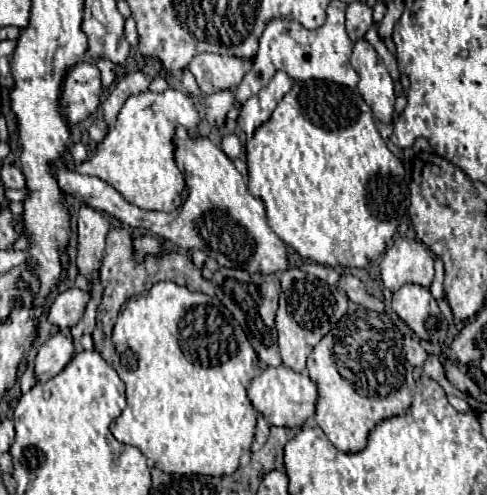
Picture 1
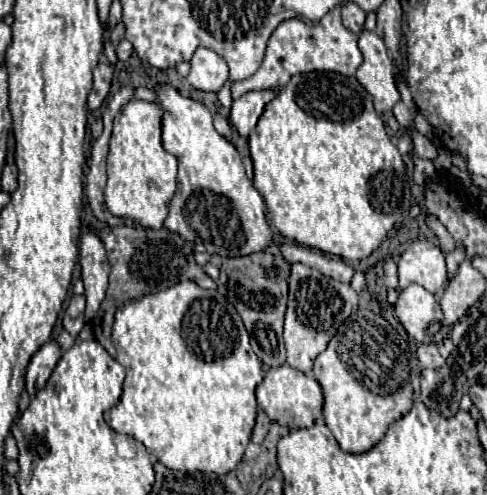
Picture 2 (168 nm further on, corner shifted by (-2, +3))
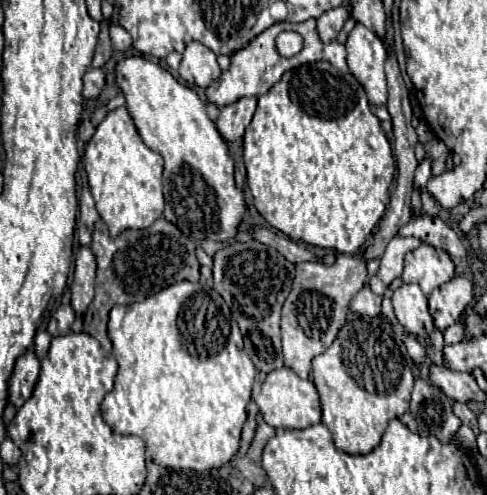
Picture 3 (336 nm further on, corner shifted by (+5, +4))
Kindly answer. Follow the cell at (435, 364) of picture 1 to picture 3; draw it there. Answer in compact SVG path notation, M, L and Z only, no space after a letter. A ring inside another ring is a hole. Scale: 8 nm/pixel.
M457 322L453 326L449 326L449 330L443 332L443 338L445 338L445 344L455 344L455 342L461 342L465 336L465 324L463 322Z

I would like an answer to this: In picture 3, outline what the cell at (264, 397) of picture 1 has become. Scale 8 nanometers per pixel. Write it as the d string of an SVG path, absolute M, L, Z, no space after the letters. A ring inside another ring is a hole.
M289 368L269 372L261 386L261 394L255 398L255 402L263 414L263 420L273 428L301 430L321 422L321 404L319 404L319 394L315 384L311 380L301 380Z

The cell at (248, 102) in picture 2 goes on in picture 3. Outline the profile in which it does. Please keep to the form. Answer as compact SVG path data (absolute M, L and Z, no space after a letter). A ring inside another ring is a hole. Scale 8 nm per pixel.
M241 98L241 100L221 108L221 114L215 124L225 142L233 142L243 136L245 128L251 122L255 106L257 106L257 98Z

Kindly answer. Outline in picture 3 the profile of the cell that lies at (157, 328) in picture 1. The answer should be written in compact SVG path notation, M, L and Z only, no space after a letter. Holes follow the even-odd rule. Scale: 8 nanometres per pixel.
M189 280L177 282L169 288L163 288L161 292L149 296L143 302L135 302L129 306L113 306L113 310L109 313L109 338L113 342L113 356L119 362L119 372L115 376L115 386L112 392L109 392L100 406L102 413L101 418L111 426L113 436L123 436L123 438L131 438L131 436L139 436L143 438L151 458L163 468L169 470L203 470L219 469L223 464L227 464L235 452L239 450L239 438L241 438L241 428L247 420L247 402L251 398L251 388L255 382L255 366L251 362L251 358L243 352L243 338L239 332L239 326L233 326L231 322L231 312L229 306L219 298L219 294L211 298L209 292L203 290L201 284L193 284Z

